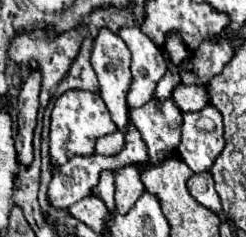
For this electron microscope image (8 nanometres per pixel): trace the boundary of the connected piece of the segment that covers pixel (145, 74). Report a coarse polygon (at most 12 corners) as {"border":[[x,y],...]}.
{"border":[[139,28],[119,38],[131,50],[127,108],[151,100],[167,66]]}

